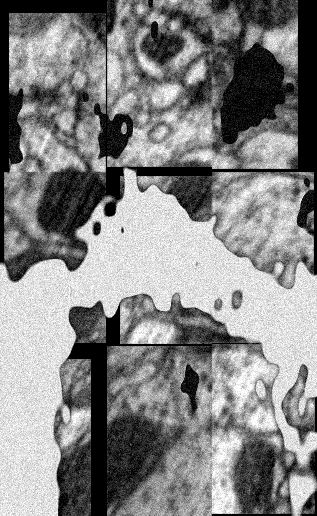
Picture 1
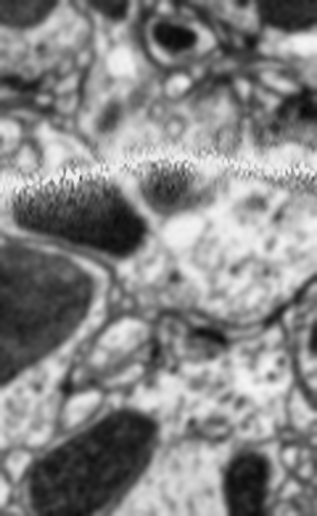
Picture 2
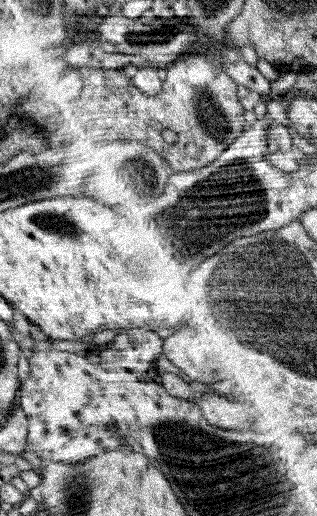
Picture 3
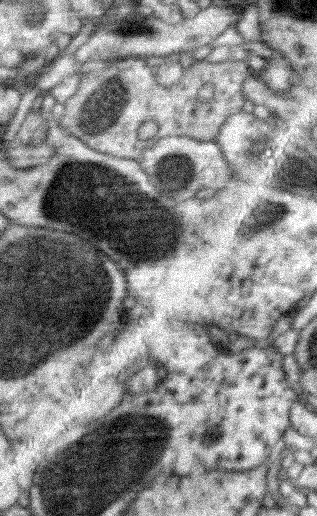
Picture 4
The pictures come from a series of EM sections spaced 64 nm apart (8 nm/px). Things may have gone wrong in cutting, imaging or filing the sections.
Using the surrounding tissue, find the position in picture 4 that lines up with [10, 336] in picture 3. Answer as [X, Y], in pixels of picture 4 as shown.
[308, 333]

